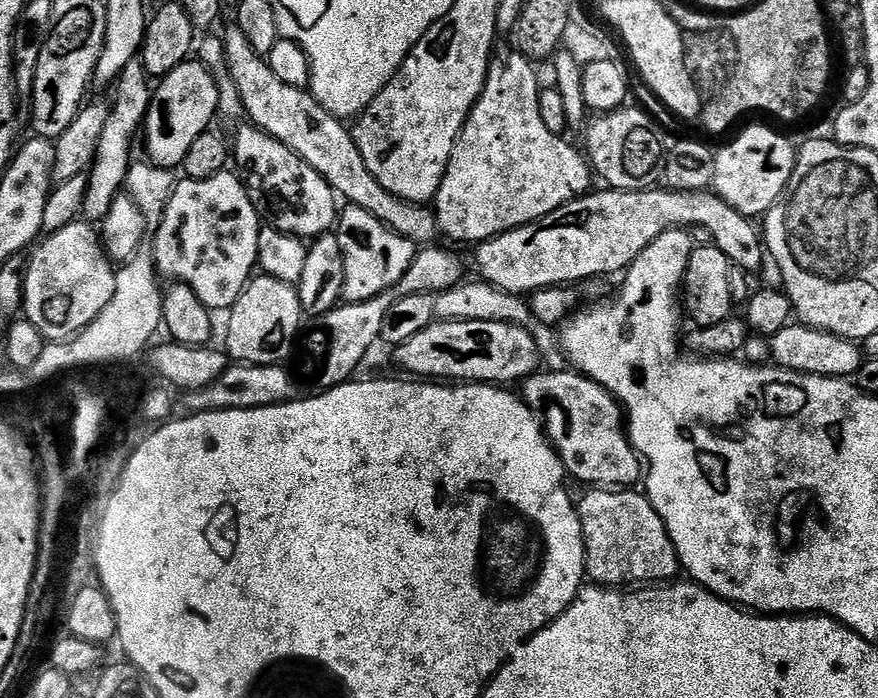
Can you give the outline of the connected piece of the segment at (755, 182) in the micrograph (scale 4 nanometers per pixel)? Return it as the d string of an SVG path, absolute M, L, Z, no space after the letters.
M748 128L737 140L732 140L721 152L715 153L714 178L711 187L716 195L721 196L738 214L749 218L763 217L764 213L781 200L788 192L788 183L796 169L797 145L791 144L784 136L779 136L772 128Z

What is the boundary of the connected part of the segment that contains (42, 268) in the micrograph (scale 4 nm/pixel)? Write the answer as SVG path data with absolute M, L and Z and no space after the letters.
M73 222L67 224L65 228L45 235L35 245L35 248L36 253L33 254L32 261L31 258L27 261L23 271L23 315L30 322L34 322L34 326L38 326L38 330L44 336L45 341L71 340L87 324L94 322L94 318L98 318L98 314L102 314L104 309L106 299L106 284L104 288L106 253L104 245L97 229L91 223Z

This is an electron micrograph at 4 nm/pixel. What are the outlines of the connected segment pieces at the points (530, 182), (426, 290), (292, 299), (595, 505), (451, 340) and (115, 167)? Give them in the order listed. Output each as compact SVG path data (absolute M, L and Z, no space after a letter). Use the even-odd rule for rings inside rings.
M519 50L511 51L501 56L500 53L493 55L482 94L476 99L472 113L460 131L444 176L440 179L440 188L436 191L434 211L439 235L449 236L460 244L475 246L509 232L511 228L533 224L563 204L585 195L590 188L588 183L594 180L593 169L581 149L579 152L574 145L567 144L564 136L555 136L546 130L546 122L542 122L542 114L538 114L542 84L536 81L533 61Z
M424 246L417 251L414 262L410 262L410 270L402 274L402 278L393 288L387 288L374 298L363 300L357 304L341 303L341 308L329 307L319 317L320 349L312 357L304 356L300 360L300 369L294 372L295 379L300 380L308 390L327 390L337 388L340 384L353 379L356 367L368 356L368 347L380 340L382 318L386 310L394 306L396 300L403 296L421 294L439 294L447 288L453 288L465 279L464 264L452 252L446 252L437 246ZM300 379L300 380L299 380Z
M256 274L240 291L240 296L227 316L228 333L224 336L223 347L233 361L280 366L291 354L292 343L300 332L300 293L293 285L278 282L278 278Z
M592 488L584 497L579 497L577 507L579 518L582 526L583 544L584 544L584 570L587 579L592 582L620 582L616 580L636 580L632 582L672 582L677 579L676 576L680 572L681 553L678 546L674 542L670 542L670 534L666 530L666 526L662 522L662 518L658 518L658 514L654 510L654 506L648 501L647 495L640 490L613 490L610 488Z
M433 322L426 326L426 330L418 330L414 338L395 345L394 352L397 362L406 371L413 372L408 374L416 378L431 378L436 382L516 386L529 376L536 375L542 368L542 357L531 331L527 327L506 322Z
M137 58L127 64L122 70L119 80L111 93L110 111L104 133L96 146L96 157L91 163L86 179L88 189L84 191L82 216L88 222L100 222L106 214L110 214L110 206L115 196L121 195L125 187L128 169L134 163L132 144L128 140L137 139L144 122L144 113L148 111L148 104L152 101L153 89L148 88L150 77L144 68L143 59ZM116 92L116 93L115 93Z

